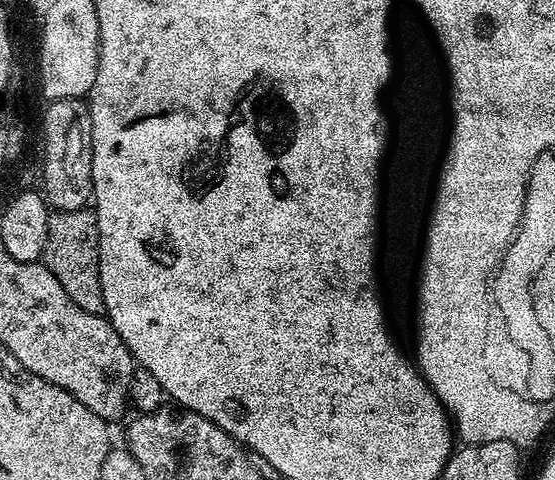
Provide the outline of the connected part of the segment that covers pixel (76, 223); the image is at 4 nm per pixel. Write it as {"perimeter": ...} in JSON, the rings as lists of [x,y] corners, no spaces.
{"perimeter":[[[88,207],[62,212],[50,211],[43,263],[51,270],[51,274],[55,274],[55,278],[59,278],[59,286],[67,290],[75,306],[83,306],[83,310],[96,316],[105,312],[99,274],[99,230],[96,211]]]}

